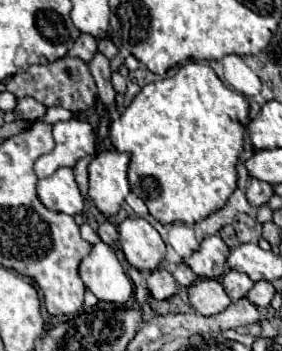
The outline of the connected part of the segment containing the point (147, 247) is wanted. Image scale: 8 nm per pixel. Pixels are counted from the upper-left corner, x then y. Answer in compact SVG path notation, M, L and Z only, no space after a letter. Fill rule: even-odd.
M126 217L120 225L120 249L124 251L126 261L144 271L154 271L164 259L166 245L160 233L142 217Z

